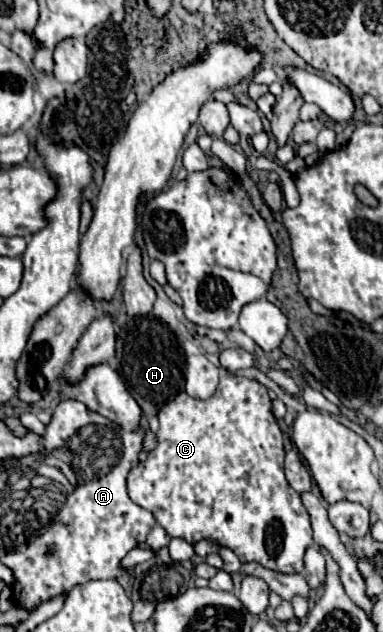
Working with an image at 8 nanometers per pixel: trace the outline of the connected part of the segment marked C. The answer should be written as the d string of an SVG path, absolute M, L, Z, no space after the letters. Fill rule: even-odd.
M228 373L228 375L220 377L218 389L216 389L216 393L210 399L200 401L200 399L192 399L188 393L180 393L174 401L166 403L160 409L158 419L160 419L160 429L158 429L158 445L156 445L156 449L148 453L146 461L136 465L128 473L128 495L130 495L130 499L136 505L152 511L156 521L158 521L158 525L170 537L182 537L182 539L186 539L192 545L196 541L200 541L200 539L208 539L208 541L214 541L218 545L230 547L242 563L244 561L258 561L266 569L272 569L272 571L278 571L278 573L302 573L302 569L304 569L304 553L306 553L308 547L314 545L314 541L312 541L312 527L310 527L308 511L300 503L300 495L288 485L288 481L284 477L282 431L280 431L280 427L278 427L278 423L276 423L276 419L272 415L272 401L268 397L268 389L264 385L260 385L258 381L252 381L248 377L238 377L238 375L230 375Z

